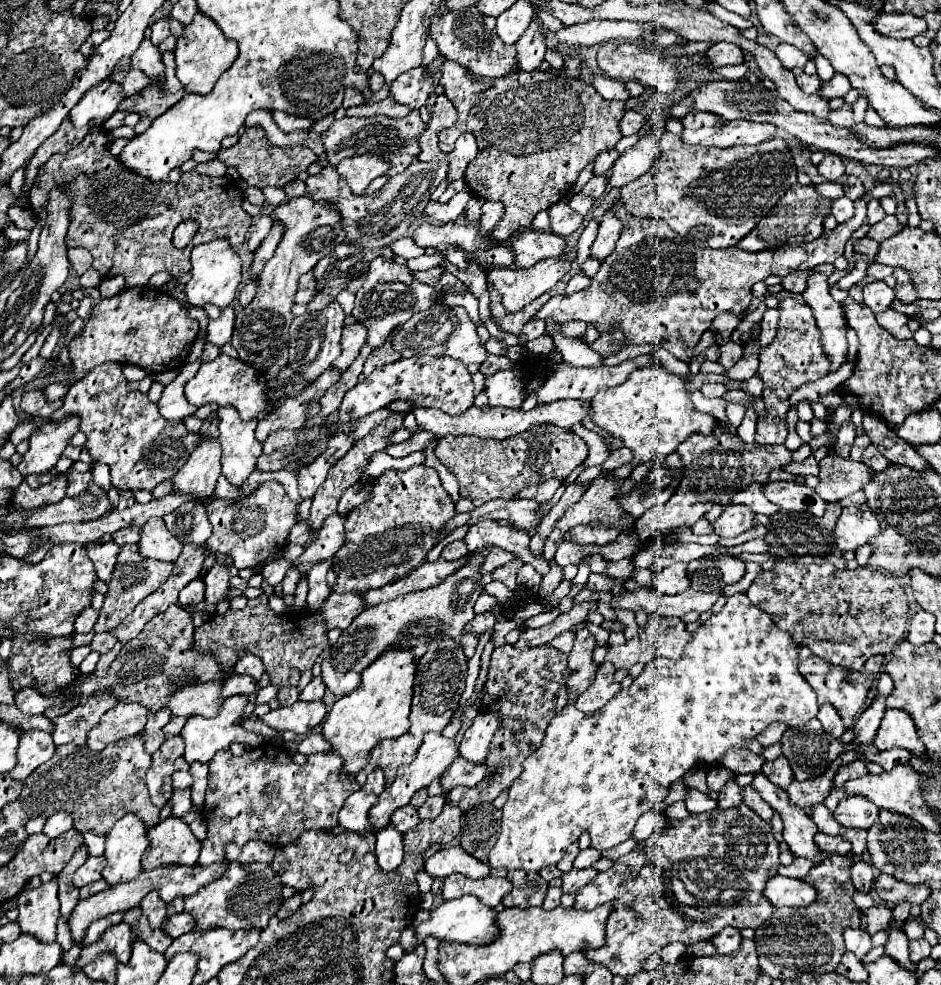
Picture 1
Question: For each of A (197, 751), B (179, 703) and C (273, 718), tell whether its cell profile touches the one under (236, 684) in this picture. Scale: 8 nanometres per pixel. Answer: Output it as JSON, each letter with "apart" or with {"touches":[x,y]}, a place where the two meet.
{"A":{"touches":[236,694]},"B":{"touches":[221,691]},"C":"apart"}

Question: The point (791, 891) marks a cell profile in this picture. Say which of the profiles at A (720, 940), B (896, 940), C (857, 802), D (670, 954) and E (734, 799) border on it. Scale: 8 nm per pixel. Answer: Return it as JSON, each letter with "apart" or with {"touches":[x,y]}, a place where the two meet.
{"A":"apart","B":"apart","C":"apart","D":"apart","E":"apart"}

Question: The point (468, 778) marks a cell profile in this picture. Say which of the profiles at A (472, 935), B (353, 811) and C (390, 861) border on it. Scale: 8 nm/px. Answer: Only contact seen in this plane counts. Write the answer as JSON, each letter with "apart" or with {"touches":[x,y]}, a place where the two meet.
{"A":"apart","B":"apart","C":"apart"}

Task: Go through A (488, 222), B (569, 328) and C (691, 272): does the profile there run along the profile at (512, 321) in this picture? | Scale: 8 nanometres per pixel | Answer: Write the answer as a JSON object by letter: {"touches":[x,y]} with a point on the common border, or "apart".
{"A":"apart","B":"apart","C":{"touches":[540,307]}}

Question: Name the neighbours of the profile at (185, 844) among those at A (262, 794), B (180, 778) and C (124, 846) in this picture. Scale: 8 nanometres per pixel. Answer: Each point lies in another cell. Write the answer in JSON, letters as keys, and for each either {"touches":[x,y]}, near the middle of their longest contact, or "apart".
{"A":{"touches":[199,854]},"B":"apart","C":{"touches":[145,850]}}

